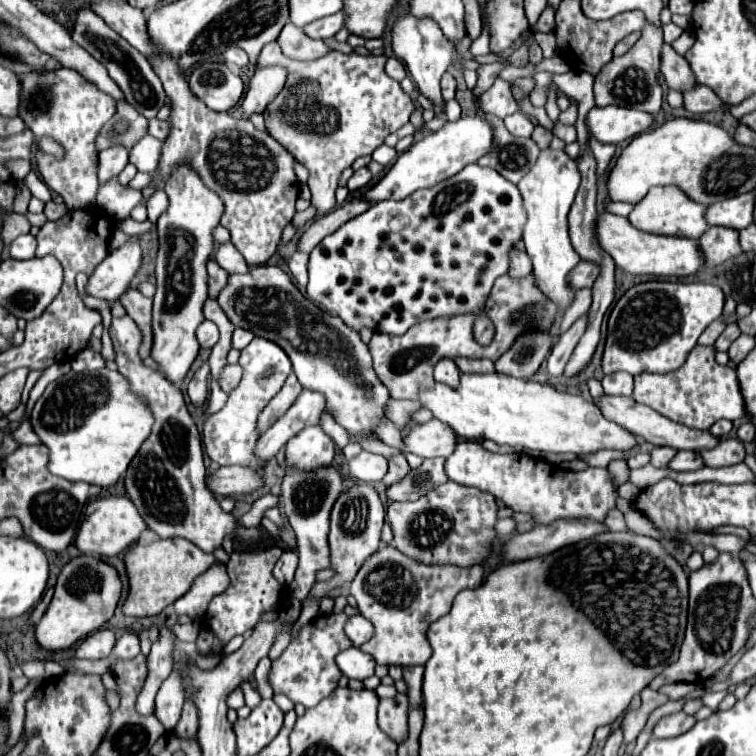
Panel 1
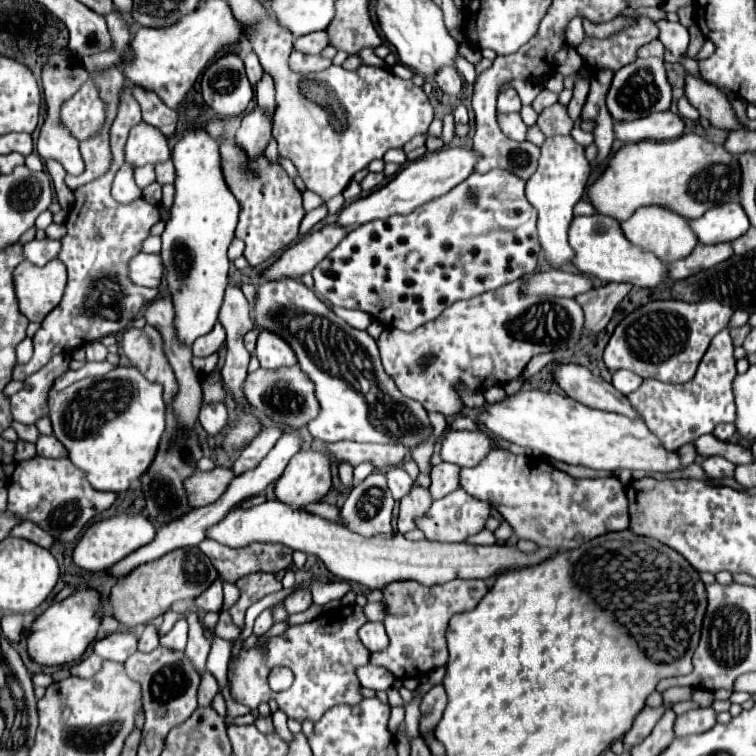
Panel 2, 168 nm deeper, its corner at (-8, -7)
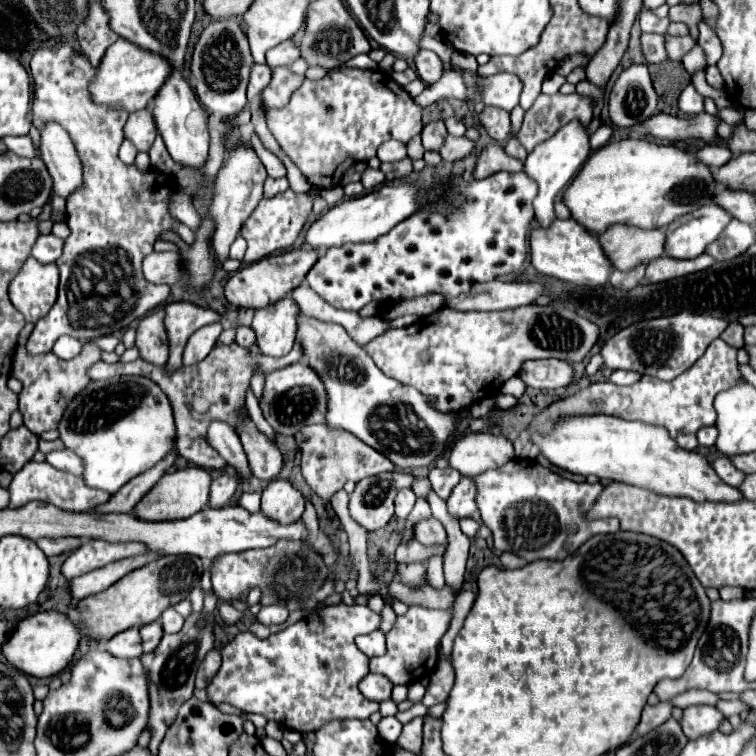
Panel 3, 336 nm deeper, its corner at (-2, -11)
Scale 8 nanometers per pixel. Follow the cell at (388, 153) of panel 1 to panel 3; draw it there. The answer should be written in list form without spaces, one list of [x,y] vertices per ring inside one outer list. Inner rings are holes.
[[[388,140],[378,148],[380,162],[398,162],[406,158],[406,144],[400,140]]]

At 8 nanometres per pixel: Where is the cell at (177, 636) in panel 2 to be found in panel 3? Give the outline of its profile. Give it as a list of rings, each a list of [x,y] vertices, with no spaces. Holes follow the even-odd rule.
[[[168,608],[162,616],[160,616],[160,620],[162,620],[162,626],[164,626],[164,632],[180,632],[180,628],[182,628],[182,624],[184,624],[184,618],[174,610],[174,608]]]

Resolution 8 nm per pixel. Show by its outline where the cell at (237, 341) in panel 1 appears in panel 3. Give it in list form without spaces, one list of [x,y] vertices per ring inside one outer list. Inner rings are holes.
[[[240,326],[236,332],[236,342],[244,348],[250,348],[256,342],[256,332],[250,326]]]

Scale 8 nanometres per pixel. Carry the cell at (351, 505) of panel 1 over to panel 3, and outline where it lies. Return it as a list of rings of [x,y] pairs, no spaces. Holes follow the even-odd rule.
[[[384,472],[364,478],[350,494],[350,516],[366,530],[378,530],[394,516],[394,498],[398,490],[410,488],[414,474]]]

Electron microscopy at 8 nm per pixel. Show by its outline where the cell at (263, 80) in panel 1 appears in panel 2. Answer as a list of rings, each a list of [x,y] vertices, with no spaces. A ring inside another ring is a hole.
[[[256,106],[248,116],[242,118],[242,126],[236,132],[236,144],[246,148],[250,156],[254,152],[264,152],[268,140],[272,138],[272,118],[266,108]]]

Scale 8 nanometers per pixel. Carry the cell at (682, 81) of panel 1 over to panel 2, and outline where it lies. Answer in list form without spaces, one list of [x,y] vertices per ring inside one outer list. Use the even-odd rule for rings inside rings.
[[[688,72],[684,96],[700,112],[700,116],[704,116],[712,122],[712,126],[726,128],[726,130],[742,128],[742,124],[734,116],[730,102],[726,100],[724,92],[720,92],[714,84],[708,84],[702,78]]]

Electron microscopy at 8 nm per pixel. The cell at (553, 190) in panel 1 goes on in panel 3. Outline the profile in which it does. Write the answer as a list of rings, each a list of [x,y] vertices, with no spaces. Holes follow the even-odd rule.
[[[572,120],[566,126],[562,126],[552,138],[538,144],[526,158],[524,172],[536,180],[538,184],[538,196],[534,200],[534,212],[536,222],[540,226],[550,226],[554,216],[554,198],[566,190],[566,186],[572,182],[572,178],[580,172],[584,162],[590,156],[590,144],[588,144],[588,130],[586,126],[580,128],[580,120]]]

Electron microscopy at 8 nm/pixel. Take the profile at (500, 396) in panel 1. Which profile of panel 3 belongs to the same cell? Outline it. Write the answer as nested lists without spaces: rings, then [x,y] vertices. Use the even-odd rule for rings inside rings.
[[[572,416],[558,420],[556,428],[544,436],[532,436],[542,454],[564,470],[580,476],[594,474],[600,480],[632,484],[664,496],[688,496],[694,502],[740,502],[744,494],[728,486],[714,472],[712,464],[698,452],[684,450],[670,438],[666,428],[628,422],[616,416]]]

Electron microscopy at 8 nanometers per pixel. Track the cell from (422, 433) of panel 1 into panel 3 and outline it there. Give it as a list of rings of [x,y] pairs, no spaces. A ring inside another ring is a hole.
[[[474,432],[462,436],[450,450],[450,466],[462,476],[478,476],[486,470],[500,468],[514,458],[512,442],[502,434]]]

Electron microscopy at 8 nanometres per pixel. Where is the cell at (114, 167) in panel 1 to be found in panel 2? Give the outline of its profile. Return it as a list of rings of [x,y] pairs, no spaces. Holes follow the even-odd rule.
[[[140,122],[130,130],[126,148],[124,148],[124,162],[132,168],[144,166],[148,162],[162,162],[170,158],[168,142],[154,126]]]

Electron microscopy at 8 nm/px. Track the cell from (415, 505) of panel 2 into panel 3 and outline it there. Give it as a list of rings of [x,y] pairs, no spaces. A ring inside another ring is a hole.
[[[424,520],[416,526],[416,540],[424,546],[434,546],[434,544],[448,544],[446,530],[438,520]]]

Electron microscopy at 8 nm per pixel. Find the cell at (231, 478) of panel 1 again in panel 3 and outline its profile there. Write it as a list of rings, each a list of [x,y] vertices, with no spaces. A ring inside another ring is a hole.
[[[198,466],[166,474],[158,480],[158,484],[150,492],[146,492],[146,496],[142,496],[142,500],[134,506],[132,514],[140,520],[150,520],[150,522],[164,522],[164,520],[178,520],[184,516],[192,516],[208,506],[210,482],[212,482],[210,472]]]

